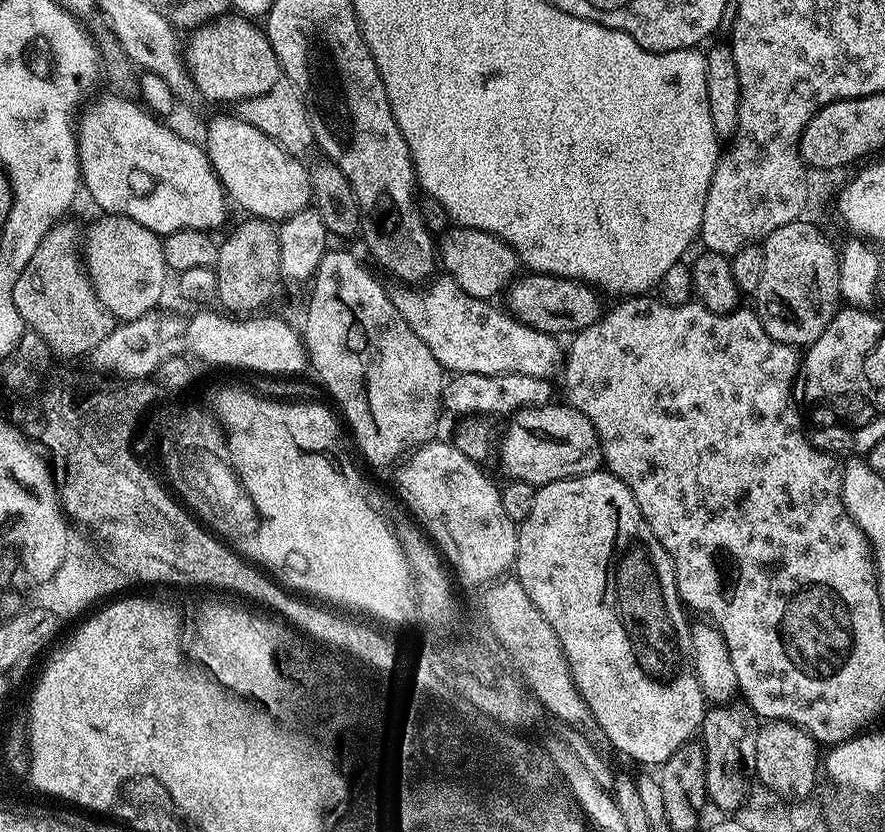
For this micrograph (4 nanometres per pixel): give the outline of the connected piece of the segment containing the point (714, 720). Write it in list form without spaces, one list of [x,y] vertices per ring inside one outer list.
[[[730,702],[705,711],[701,724],[700,740],[705,754],[705,786],[707,797],[716,803],[724,814],[732,814],[744,803],[750,781],[755,777],[757,734],[760,722],[746,702]]]

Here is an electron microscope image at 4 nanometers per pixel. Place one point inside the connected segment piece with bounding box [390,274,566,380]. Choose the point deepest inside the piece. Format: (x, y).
(466, 334)

